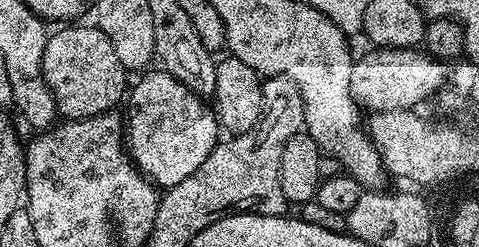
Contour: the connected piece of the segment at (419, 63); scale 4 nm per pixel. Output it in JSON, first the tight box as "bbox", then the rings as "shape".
{"bbox":[350,47,447,112],"shape":[[[379,47],[360,55],[353,65],[350,92],[367,112],[411,110],[425,99],[432,100],[447,86],[447,64],[422,49],[413,47]]]}

